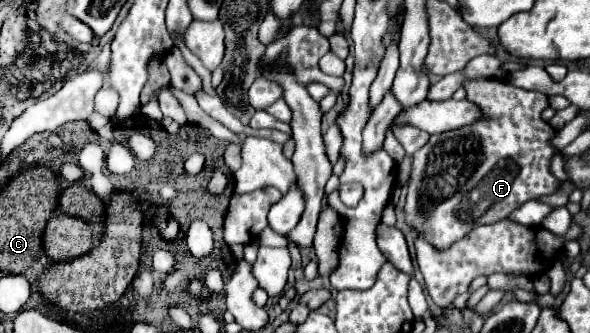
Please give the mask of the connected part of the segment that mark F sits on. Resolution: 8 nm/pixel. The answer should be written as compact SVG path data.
M474 79L466 81L462 87L466 89L466 99L480 107L482 117L460 129L432 135L430 141L420 151L416 151L414 171L404 207L408 225L424 235L434 247L450 247L472 227L506 219L522 203L552 195L562 185L550 173L552 155L556 155L558 151L550 143L556 135L556 129L542 119L542 111L548 107L548 97L544 93L520 89L510 85L508 81L498 79Z

